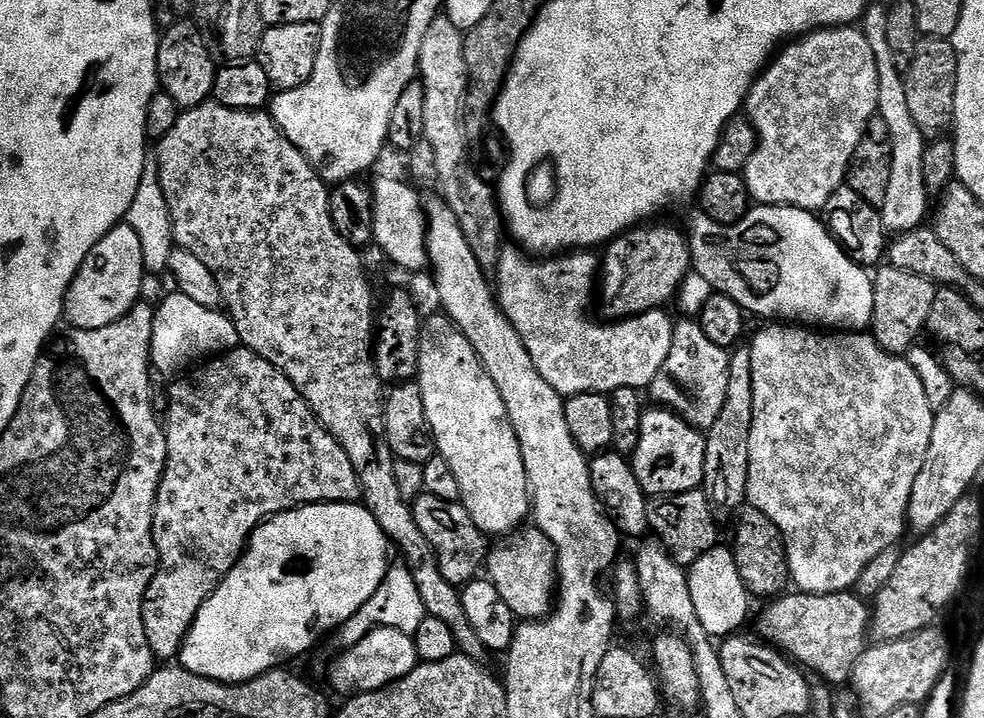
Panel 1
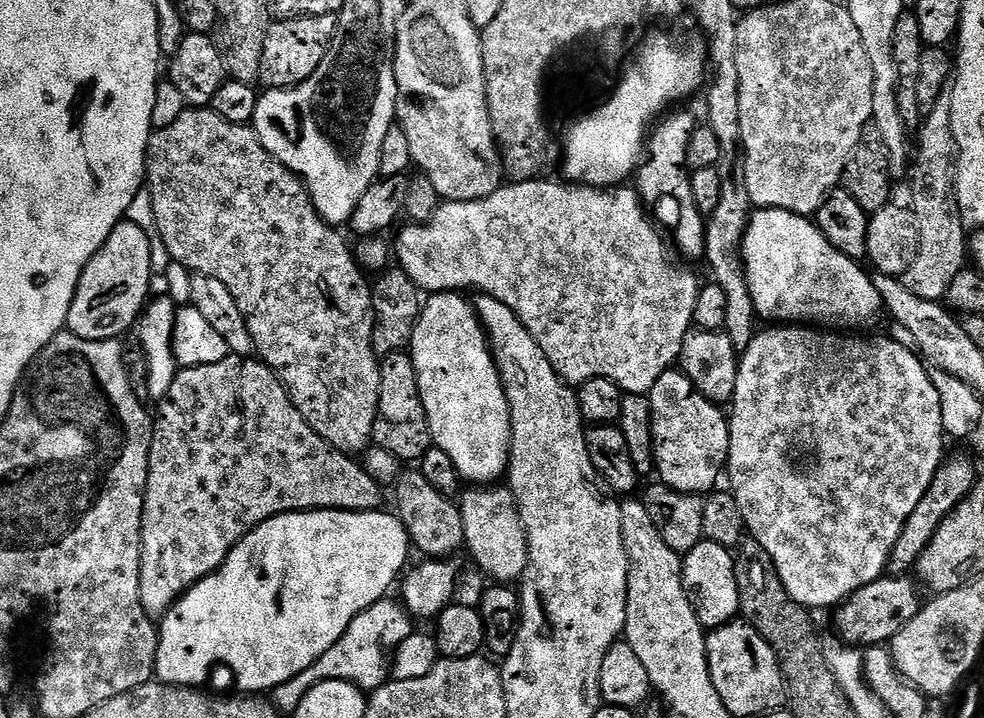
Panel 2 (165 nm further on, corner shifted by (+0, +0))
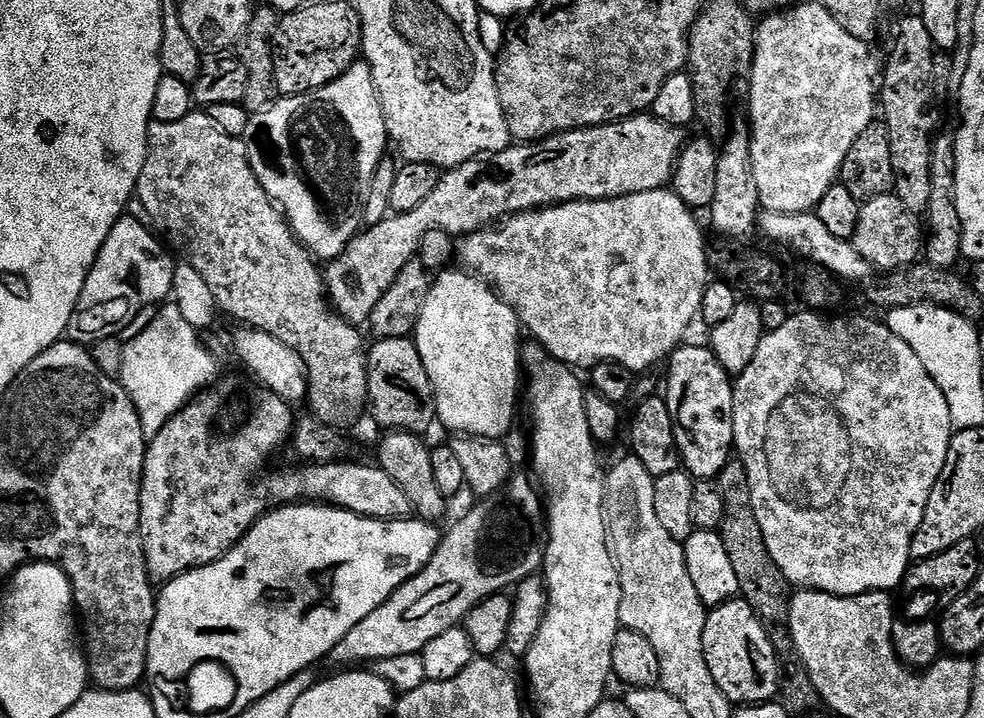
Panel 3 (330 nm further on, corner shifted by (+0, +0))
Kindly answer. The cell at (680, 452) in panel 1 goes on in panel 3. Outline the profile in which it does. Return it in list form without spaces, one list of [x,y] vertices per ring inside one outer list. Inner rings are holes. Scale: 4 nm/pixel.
[[[681,343],[667,357],[668,377],[663,399],[672,419],[672,443],[683,471],[696,482],[712,482],[724,468],[732,448],[732,390],[729,373],[714,358],[709,347]]]

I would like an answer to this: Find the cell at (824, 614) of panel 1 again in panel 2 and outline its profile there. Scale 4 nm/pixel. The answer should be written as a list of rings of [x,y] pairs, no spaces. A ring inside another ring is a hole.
[[[879,576],[835,609],[836,632],[840,635],[837,637],[849,646],[861,649],[872,648],[875,644],[887,645],[896,637],[898,630],[902,630],[902,626],[920,612],[922,599],[919,591],[917,581],[908,576]]]

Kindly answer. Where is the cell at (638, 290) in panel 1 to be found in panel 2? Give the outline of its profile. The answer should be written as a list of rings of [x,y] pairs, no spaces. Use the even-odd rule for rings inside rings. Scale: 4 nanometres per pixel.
[[[671,112],[667,113],[668,120],[659,121],[660,129],[658,129],[658,124],[647,141],[649,142],[648,152],[646,148],[646,155],[635,173],[637,176],[634,187],[639,192],[640,201],[644,203],[648,215],[654,218],[655,223],[661,229],[668,228],[667,235],[670,240],[670,235],[672,235],[677,250],[685,256],[683,259],[700,262],[704,260],[704,247],[706,246],[706,234],[704,233],[706,217],[701,214],[698,205],[694,203],[694,190],[688,167],[688,151],[690,142],[696,133],[698,121],[692,112]]]

